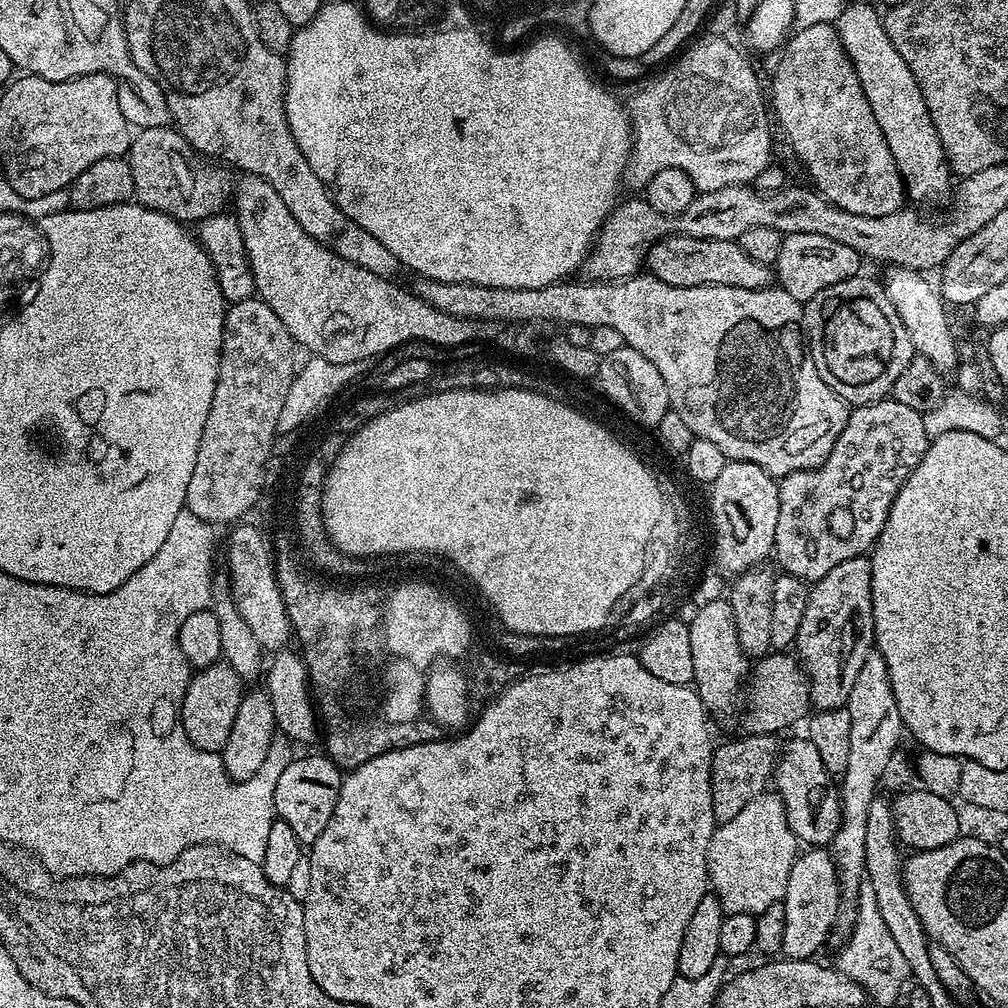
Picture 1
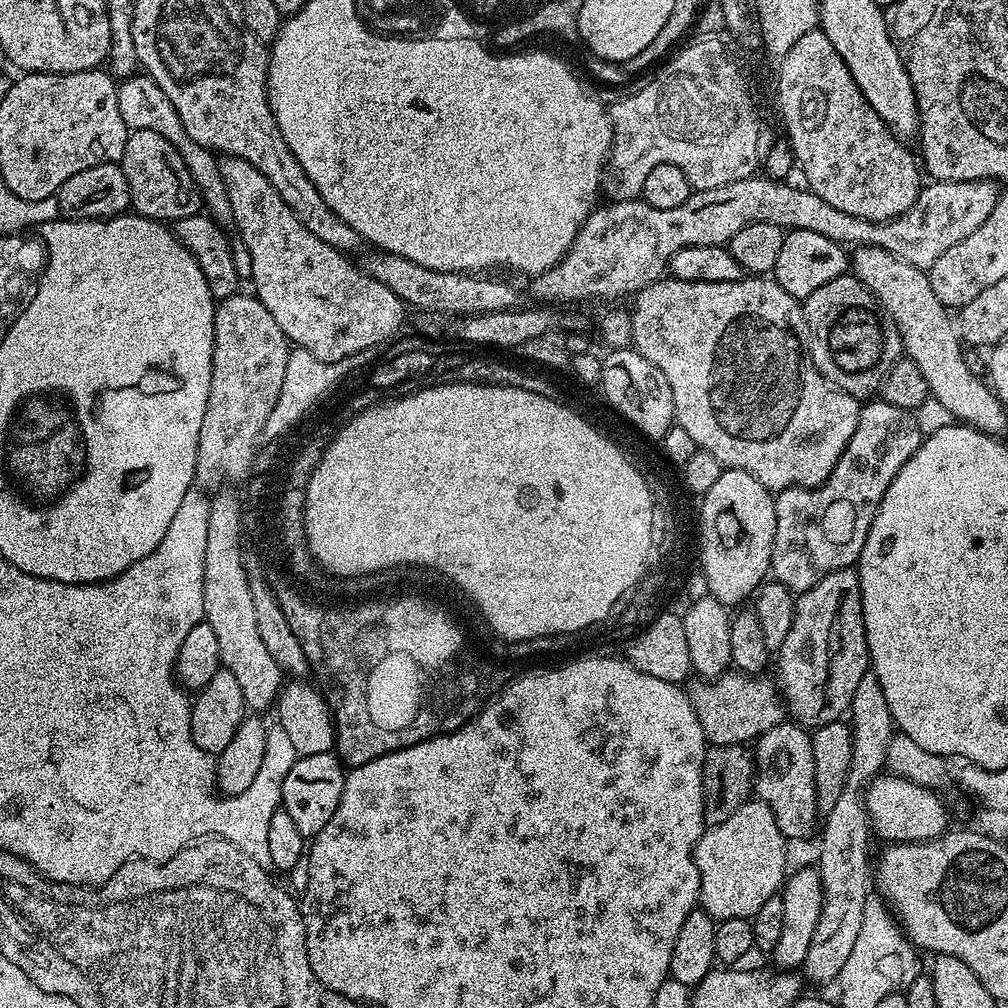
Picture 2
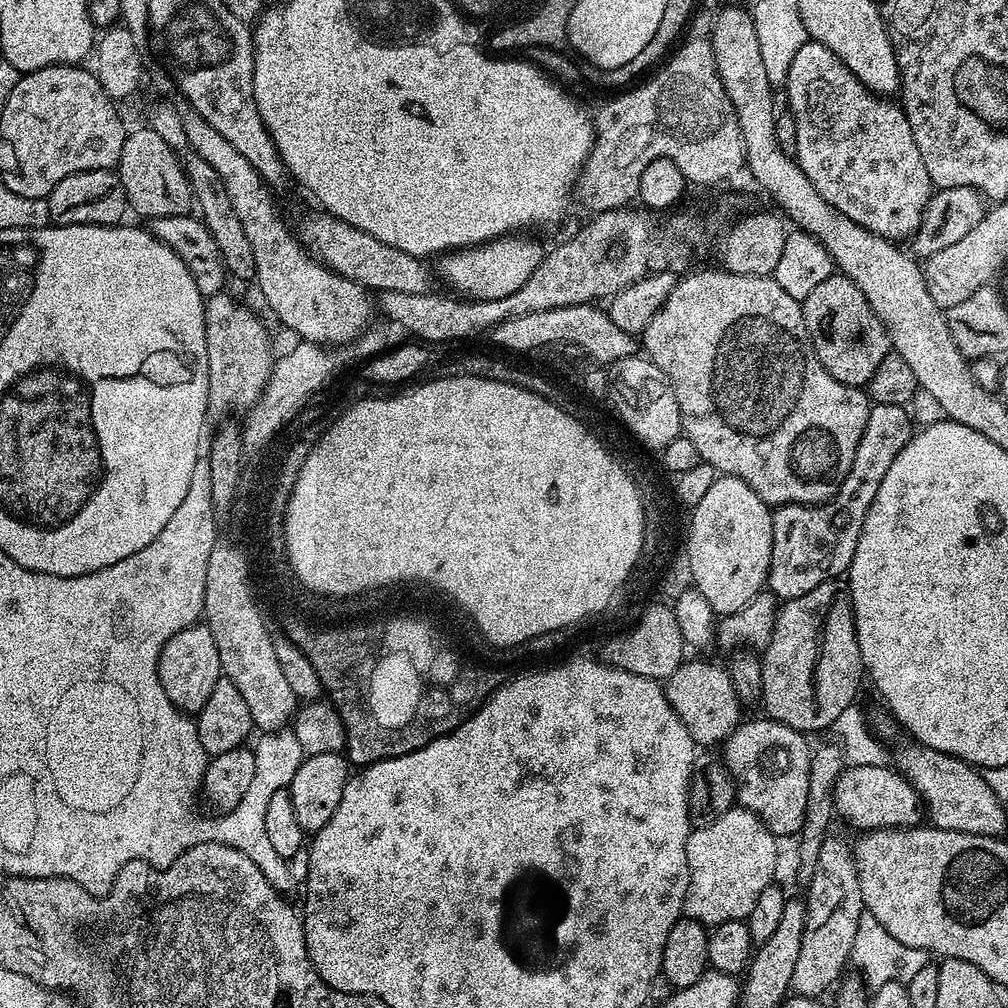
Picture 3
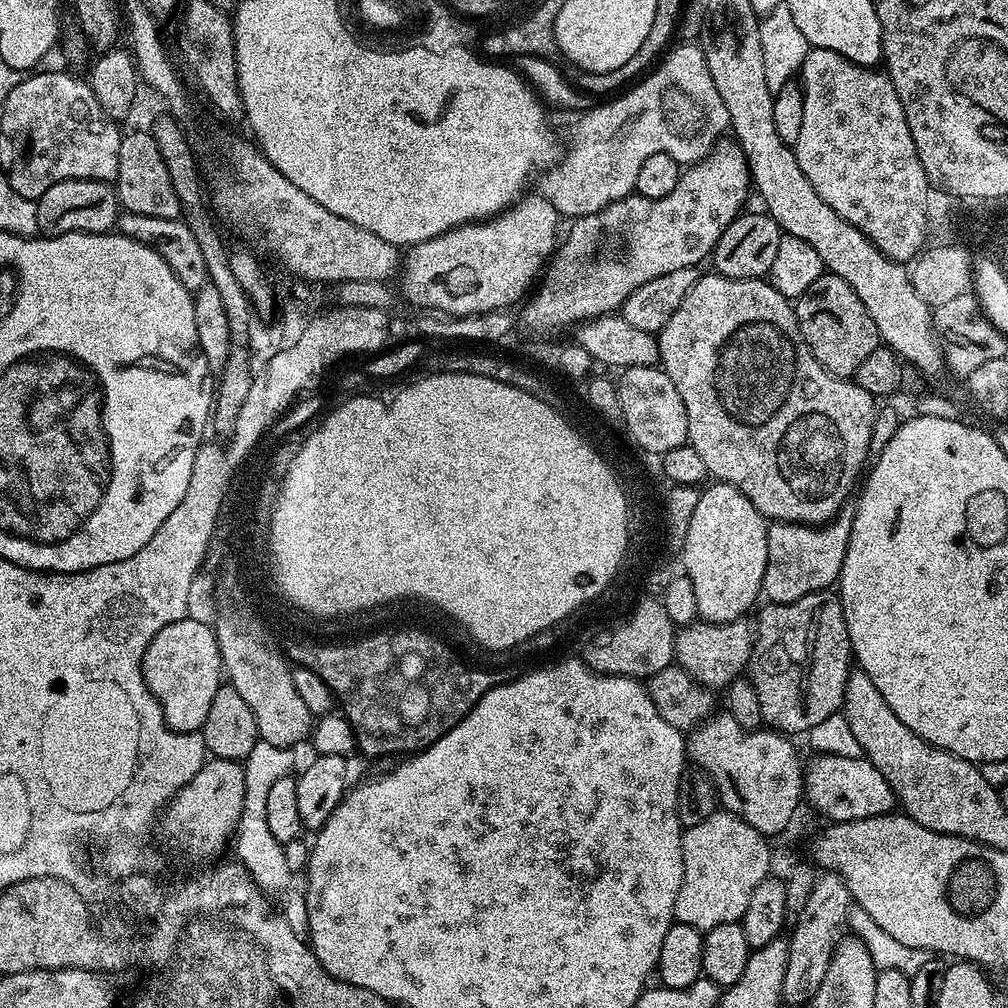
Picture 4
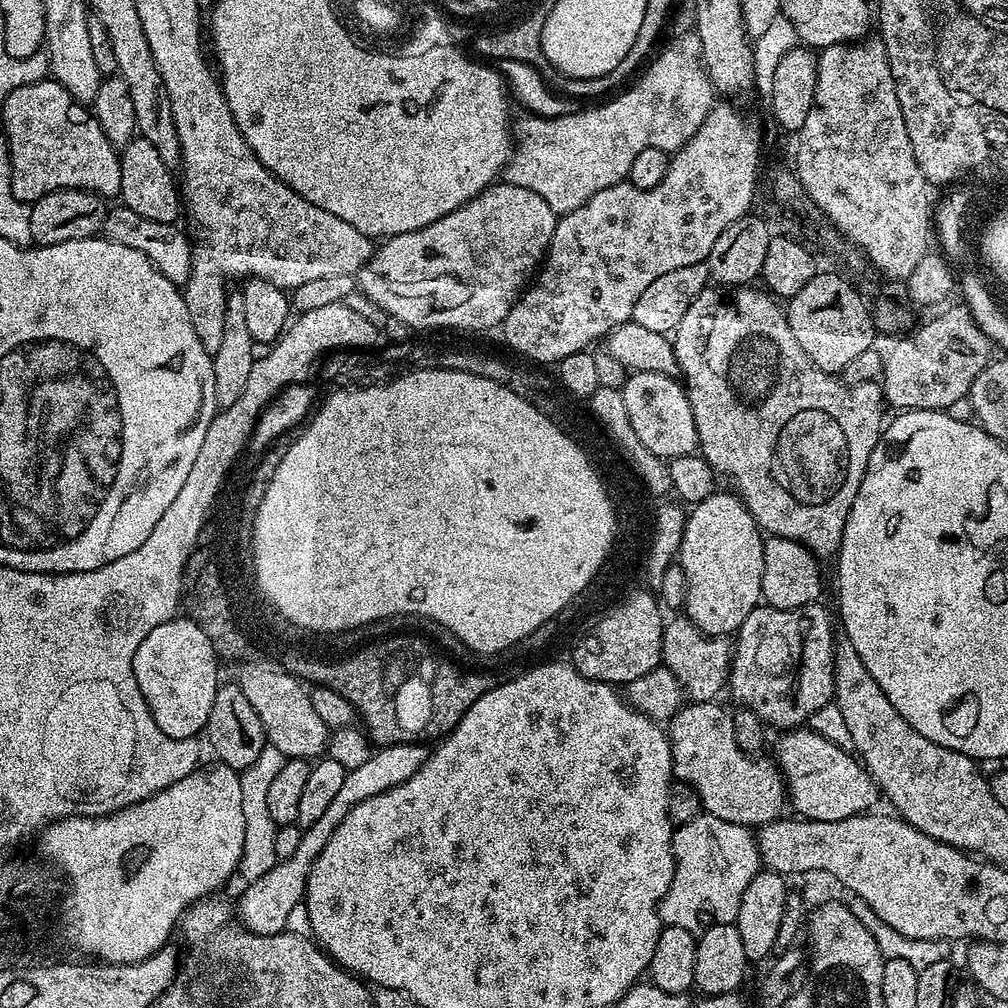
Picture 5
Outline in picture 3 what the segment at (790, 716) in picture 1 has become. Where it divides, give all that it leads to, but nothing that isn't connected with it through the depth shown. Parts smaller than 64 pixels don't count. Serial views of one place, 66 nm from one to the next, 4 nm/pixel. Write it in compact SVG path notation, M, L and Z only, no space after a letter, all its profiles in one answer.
M685 659L678 670L674 670L674 674L668 677L663 689L670 706L678 714L678 718L682 718L697 746L719 745L742 723L742 705L727 667L719 668L718 665L707 664L704 660Z

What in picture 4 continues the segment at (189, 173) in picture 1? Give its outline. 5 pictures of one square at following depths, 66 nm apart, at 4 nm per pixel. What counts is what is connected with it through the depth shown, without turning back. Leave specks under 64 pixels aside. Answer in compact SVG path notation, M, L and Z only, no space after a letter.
M151 131L127 132L120 138L118 150L118 174L114 181L119 207L125 212L134 214L150 214L150 218L177 218L180 216L178 194L174 192L174 182L170 180L170 170L162 158L162 150L158 150L158 142L154 142Z

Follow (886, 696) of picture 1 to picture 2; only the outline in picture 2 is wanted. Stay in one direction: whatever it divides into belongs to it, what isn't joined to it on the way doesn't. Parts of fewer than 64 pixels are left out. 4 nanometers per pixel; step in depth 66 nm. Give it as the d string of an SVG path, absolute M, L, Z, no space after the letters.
M867 674L858 683L854 692L850 707L850 727L852 729L852 761L848 771L848 781L844 792L838 794L838 802L834 802L834 810L830 810L823 817L820 836L820 864L818 871L824 901L822 902L822 914L818 918L818 926L814 928L814 938L810 938L810 950L806 950L806 958L802 965L802 976L805 981L813 980L816 984L828 984L839 981L842 966L846 966L846 958L854 951L854 942L862 930L862 914L866 910L866 898L870 894L870 860L868 864L868 836L870 837L870 821L866 800L862 793L865 791L868 781L881 775L885 767L886 746L894 735L894 725L890 706L886 706L886 694L882 694L882 686L878 678Z

